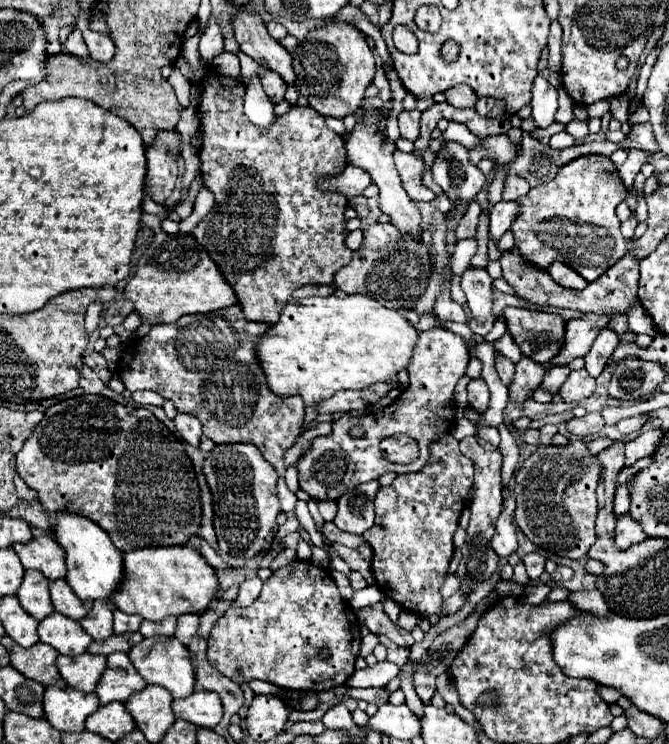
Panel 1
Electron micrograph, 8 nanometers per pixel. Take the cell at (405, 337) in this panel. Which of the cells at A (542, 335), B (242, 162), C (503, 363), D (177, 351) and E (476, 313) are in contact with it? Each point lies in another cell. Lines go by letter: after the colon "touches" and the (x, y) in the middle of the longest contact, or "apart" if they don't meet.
A: apart
B: touches (280, 312)
C: apart
D: touches (266, 378)
E: apart

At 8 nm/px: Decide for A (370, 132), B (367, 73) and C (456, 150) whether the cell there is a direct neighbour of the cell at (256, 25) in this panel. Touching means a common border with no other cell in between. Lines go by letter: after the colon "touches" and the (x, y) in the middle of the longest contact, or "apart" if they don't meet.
A: apart
B: touches (293, 69)
C: apart

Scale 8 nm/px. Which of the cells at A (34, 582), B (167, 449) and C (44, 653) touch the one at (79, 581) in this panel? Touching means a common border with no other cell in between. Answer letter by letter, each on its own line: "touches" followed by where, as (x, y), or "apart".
A: apart
B: touches (94, 523)
C: apart

